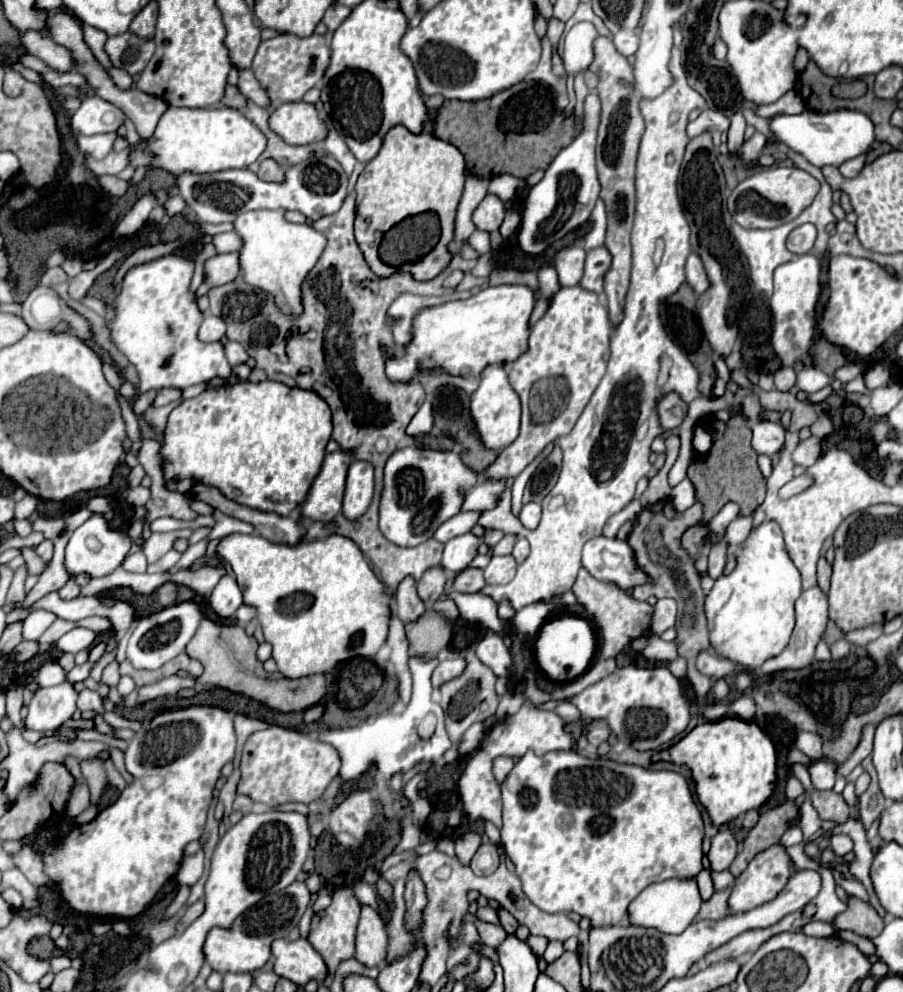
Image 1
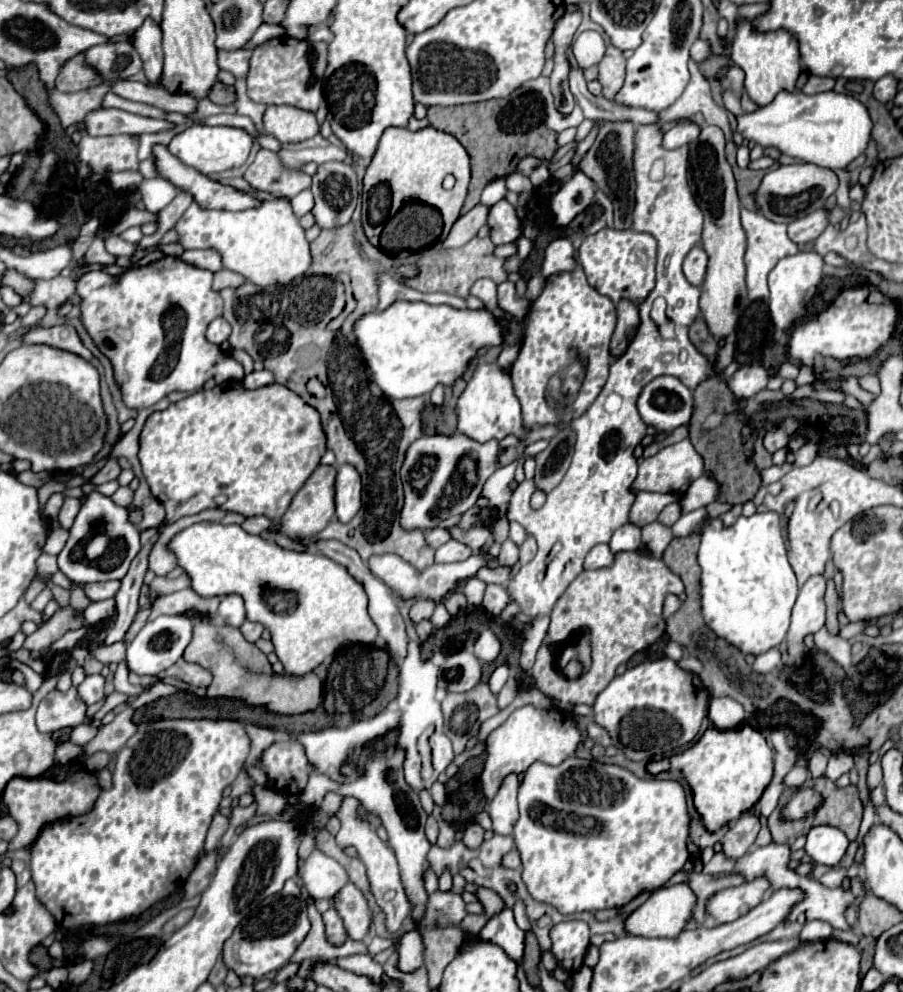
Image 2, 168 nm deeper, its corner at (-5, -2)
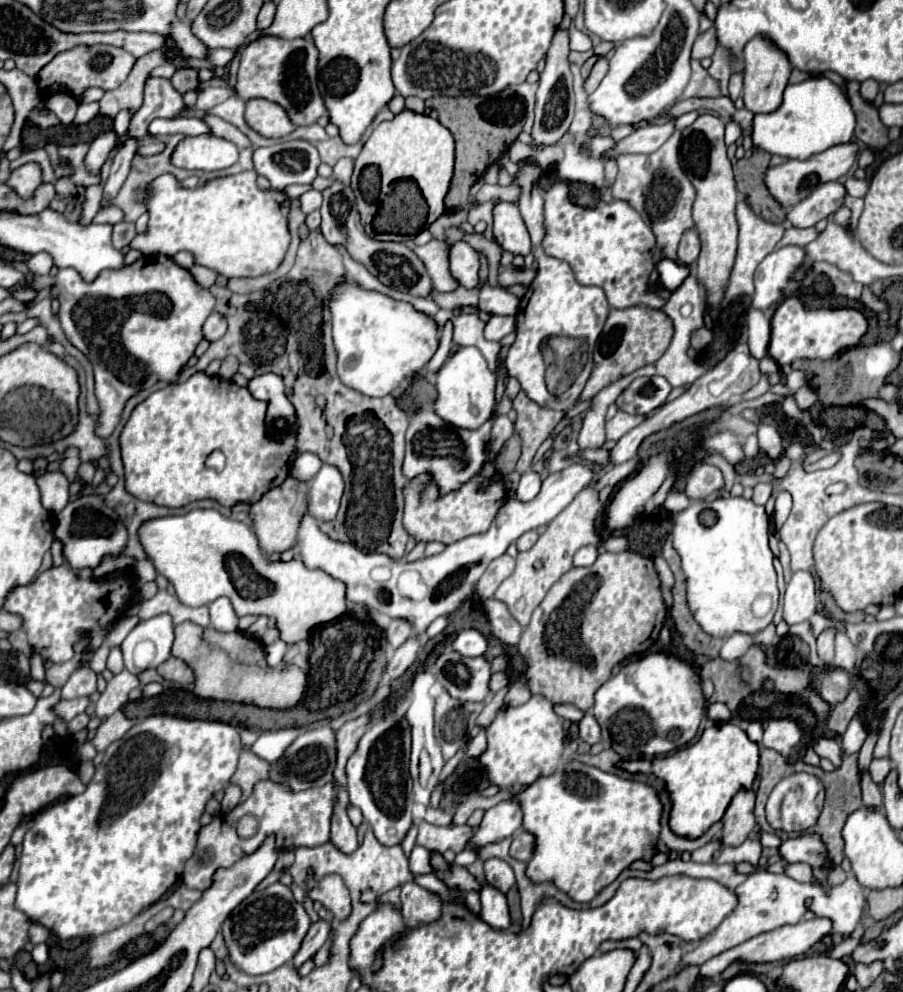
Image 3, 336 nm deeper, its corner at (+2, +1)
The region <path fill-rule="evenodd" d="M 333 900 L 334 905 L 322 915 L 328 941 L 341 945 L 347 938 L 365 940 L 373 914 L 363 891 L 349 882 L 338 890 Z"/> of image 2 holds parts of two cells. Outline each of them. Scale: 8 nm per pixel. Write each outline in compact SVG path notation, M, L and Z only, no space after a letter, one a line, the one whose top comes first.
M349 882L338 890L333 900L333 907L342 918L347 938L365 940L373 922L373 914L363 891Z
M333 906L329 907L322 915L323 923L325 925L325 935L333 945L341 945L347 939L346 929L342 918L336 912Z

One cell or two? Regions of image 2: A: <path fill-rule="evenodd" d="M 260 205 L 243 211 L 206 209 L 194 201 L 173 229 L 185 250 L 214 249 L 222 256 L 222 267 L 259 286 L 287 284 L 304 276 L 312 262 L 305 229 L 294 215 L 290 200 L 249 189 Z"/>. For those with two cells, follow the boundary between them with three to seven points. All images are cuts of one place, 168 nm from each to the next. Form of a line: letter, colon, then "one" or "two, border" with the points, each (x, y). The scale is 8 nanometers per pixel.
A: one

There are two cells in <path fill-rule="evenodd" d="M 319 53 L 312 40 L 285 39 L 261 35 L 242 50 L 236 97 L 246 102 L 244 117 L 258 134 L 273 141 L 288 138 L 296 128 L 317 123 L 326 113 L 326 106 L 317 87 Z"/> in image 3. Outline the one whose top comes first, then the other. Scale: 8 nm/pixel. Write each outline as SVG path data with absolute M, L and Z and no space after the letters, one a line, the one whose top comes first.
M261 35L242 50L237 81L236 97L245 102L263 98L277 103L287 111L296 128L317 123L326 113L326 106L317 87L317 58L319 53L312 40L303 38L285 39Z
M263 98L248 100L244 117L253 130L273 141L288 138L296 130L284 108Z

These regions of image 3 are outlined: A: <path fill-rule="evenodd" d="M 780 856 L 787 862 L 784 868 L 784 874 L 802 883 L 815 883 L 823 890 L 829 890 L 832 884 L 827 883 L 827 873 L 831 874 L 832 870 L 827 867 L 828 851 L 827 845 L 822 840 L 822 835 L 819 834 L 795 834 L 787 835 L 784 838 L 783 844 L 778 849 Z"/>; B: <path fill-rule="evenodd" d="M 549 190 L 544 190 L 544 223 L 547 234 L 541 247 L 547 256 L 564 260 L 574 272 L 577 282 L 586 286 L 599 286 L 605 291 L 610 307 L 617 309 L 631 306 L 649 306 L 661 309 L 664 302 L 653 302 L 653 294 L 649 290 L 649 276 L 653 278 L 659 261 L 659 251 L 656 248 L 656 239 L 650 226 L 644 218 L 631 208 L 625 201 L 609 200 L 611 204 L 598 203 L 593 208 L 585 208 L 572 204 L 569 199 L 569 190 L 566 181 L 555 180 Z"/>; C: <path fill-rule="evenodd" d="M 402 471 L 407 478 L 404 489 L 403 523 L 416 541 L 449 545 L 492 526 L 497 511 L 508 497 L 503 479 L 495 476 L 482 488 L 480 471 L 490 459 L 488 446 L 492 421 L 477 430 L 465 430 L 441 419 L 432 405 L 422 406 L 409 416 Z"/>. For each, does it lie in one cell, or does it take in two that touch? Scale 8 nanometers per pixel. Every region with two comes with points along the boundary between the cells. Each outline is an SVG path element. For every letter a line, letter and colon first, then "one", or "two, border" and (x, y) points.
A: two, border (788, 864), (796, 862), (806, 863), (811, 869), (813, 881)
B: one
C: two, border (478, 474), (459, 489), (442, 496), (425, 473), (408, 481)

